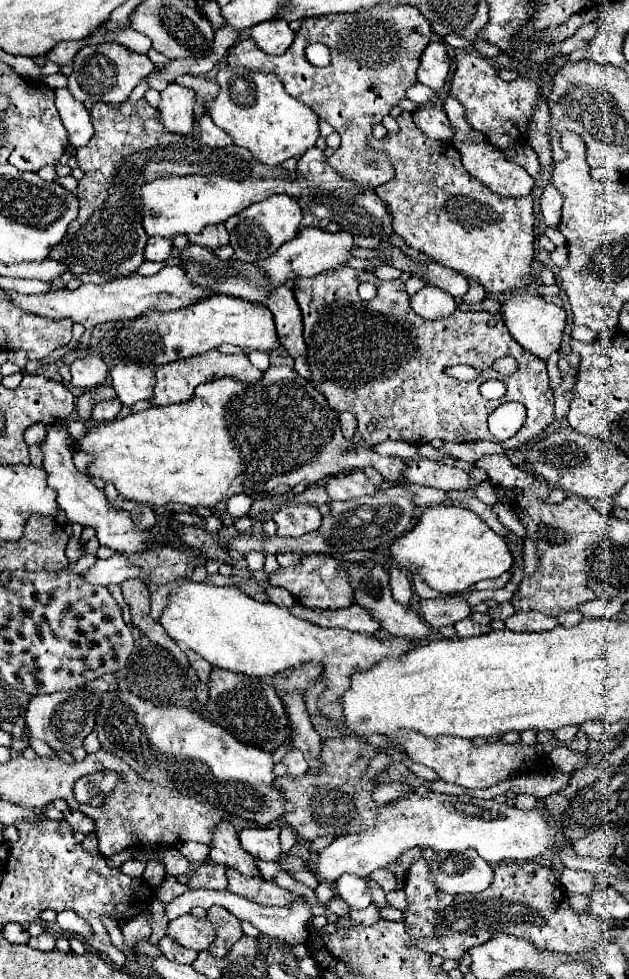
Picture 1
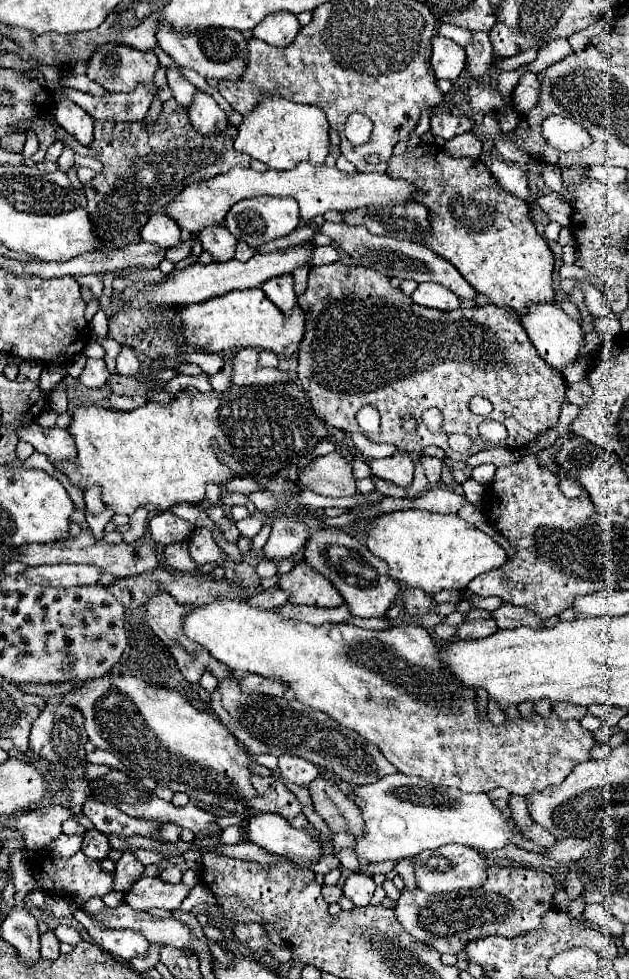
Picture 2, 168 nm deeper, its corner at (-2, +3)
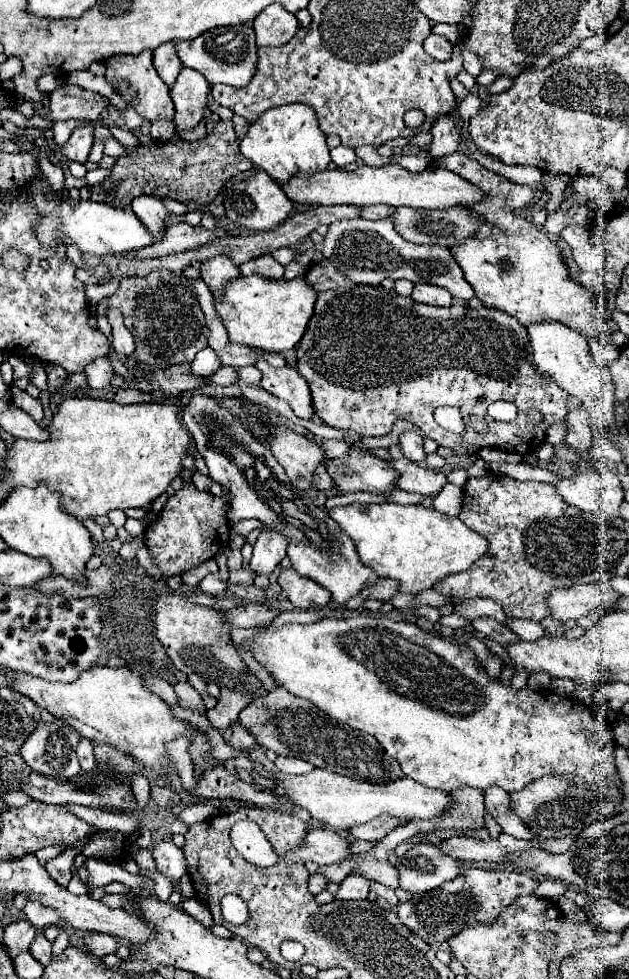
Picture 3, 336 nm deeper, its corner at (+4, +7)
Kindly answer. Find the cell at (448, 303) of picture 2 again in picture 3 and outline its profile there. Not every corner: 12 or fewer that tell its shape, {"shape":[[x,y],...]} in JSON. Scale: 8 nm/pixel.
{"shape":[[415,284],[411,298],[431,306],[451,306],[449,290]]}

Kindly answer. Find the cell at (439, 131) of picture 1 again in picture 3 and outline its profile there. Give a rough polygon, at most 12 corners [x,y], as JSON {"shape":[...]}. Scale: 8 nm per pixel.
{"shape":[[451,116],[429,130],[429,152],[443,158],[459,150],[459,132]]}

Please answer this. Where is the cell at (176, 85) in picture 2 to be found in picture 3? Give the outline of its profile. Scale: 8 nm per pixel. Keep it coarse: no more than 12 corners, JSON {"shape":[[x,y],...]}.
{"shape":[[175,42],[153,52],[153,66],[171,86],[183,64]]}

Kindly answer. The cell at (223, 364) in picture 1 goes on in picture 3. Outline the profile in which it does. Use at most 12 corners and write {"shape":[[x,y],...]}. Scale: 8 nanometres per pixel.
{"shape":[[255,366],[267,392],[299,418],[315,416],[309,384],[295,368]]}

